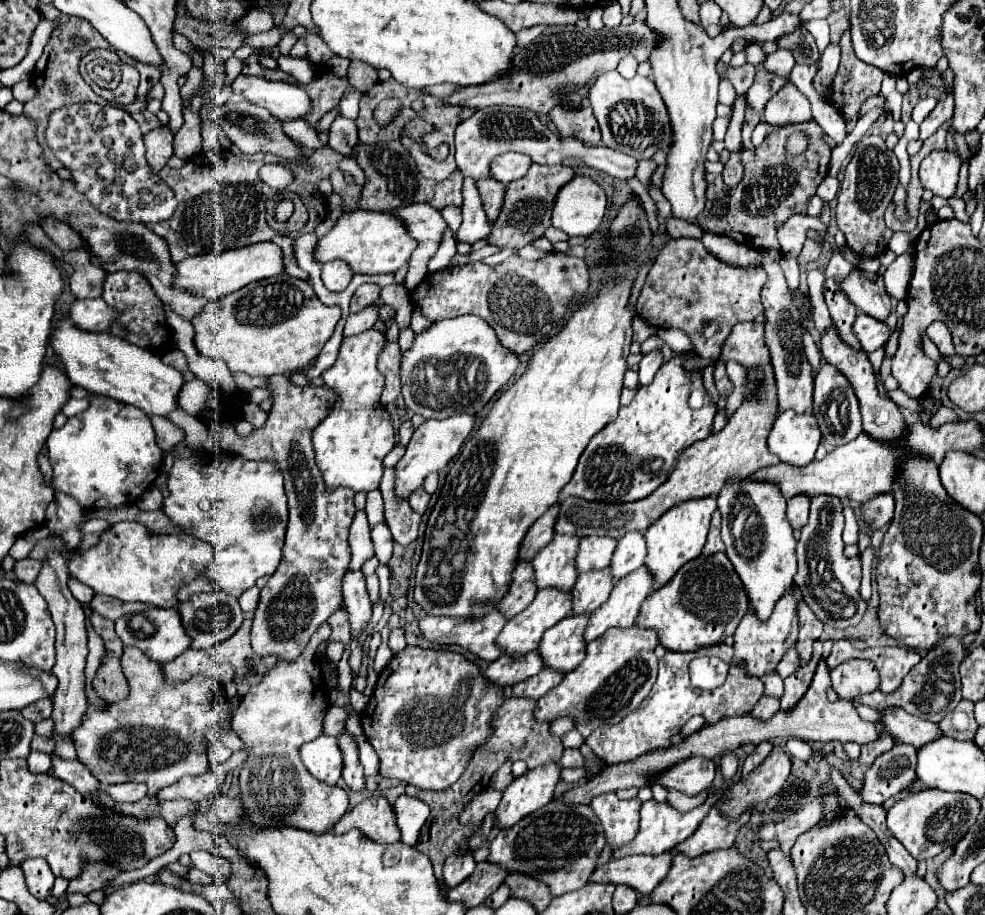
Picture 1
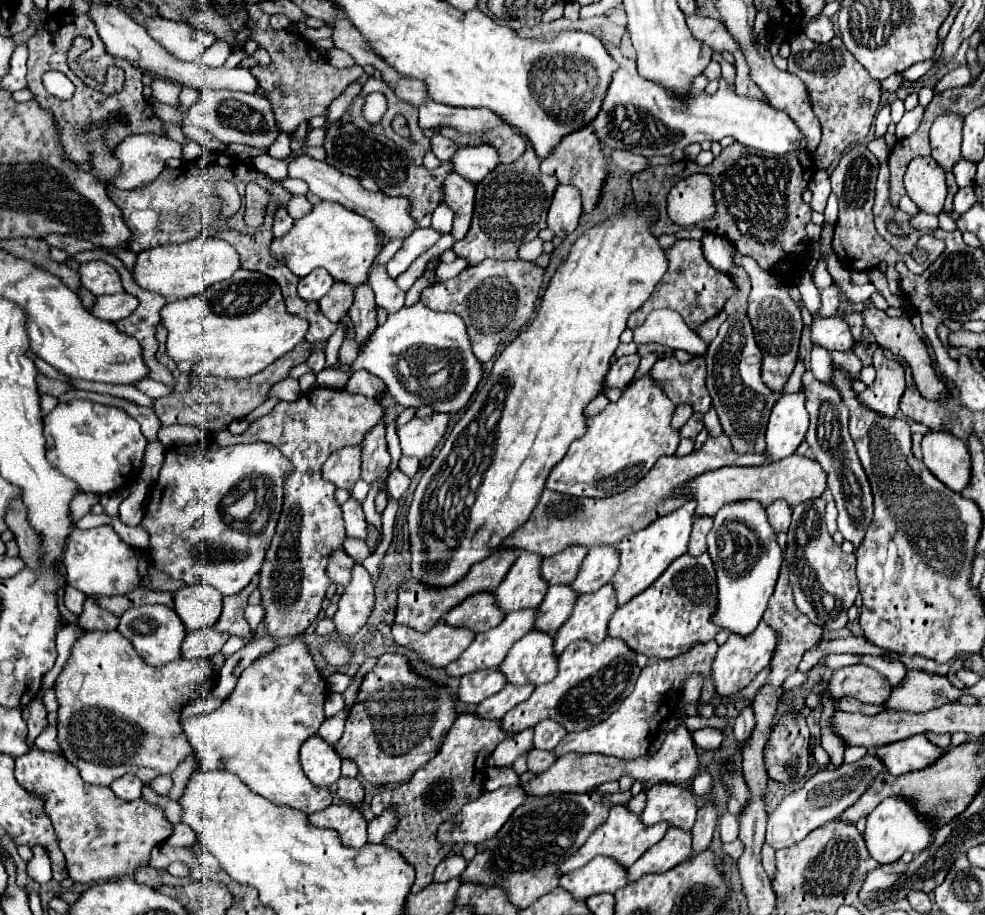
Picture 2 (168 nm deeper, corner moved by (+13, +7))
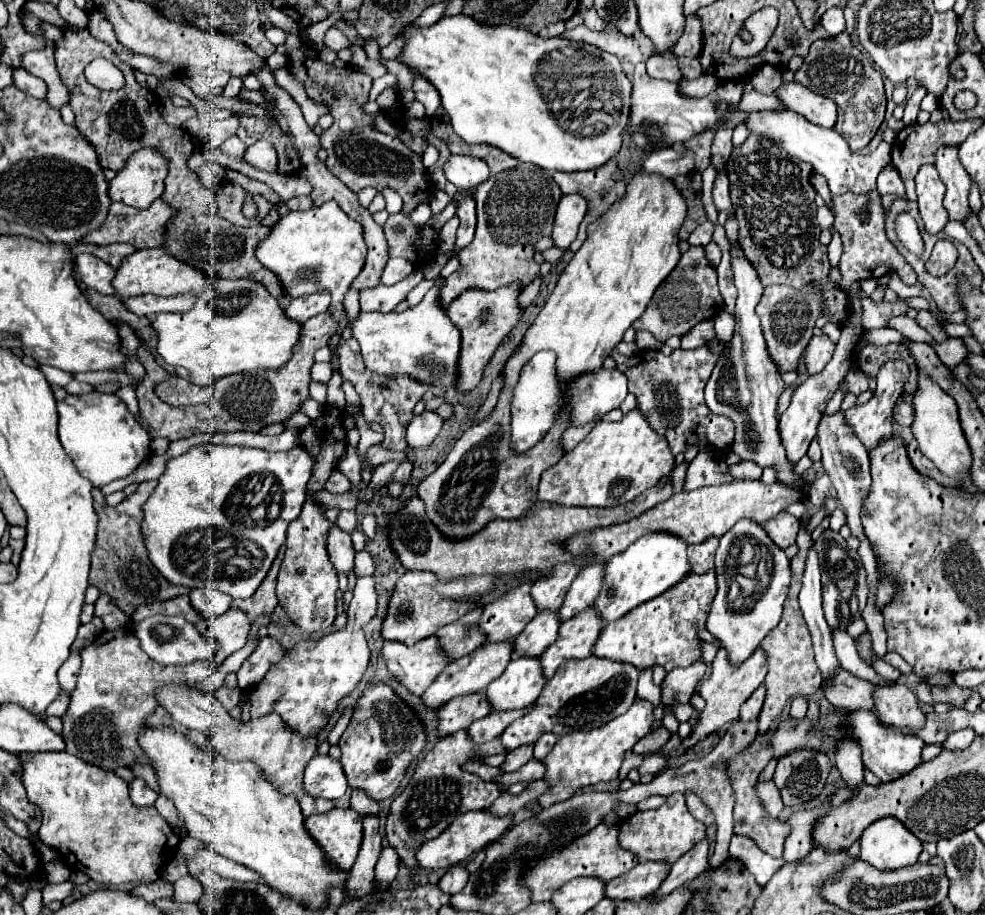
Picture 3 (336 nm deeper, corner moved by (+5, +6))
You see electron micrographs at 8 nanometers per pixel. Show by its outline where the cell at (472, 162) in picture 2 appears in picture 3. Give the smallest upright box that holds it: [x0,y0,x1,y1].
[445,156,489,190]

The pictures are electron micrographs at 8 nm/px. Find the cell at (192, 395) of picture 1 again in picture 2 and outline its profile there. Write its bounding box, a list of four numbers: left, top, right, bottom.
[135,379,173,399]

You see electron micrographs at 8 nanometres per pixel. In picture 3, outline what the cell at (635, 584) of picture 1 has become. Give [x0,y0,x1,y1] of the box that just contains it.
[541,606,603,678]

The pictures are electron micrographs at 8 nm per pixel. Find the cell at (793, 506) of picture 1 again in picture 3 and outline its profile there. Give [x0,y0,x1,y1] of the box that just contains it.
[763,512,799,548]

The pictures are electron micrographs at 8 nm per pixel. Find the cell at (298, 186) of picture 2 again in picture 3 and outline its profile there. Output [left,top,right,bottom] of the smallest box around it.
[221,135,247,158]

